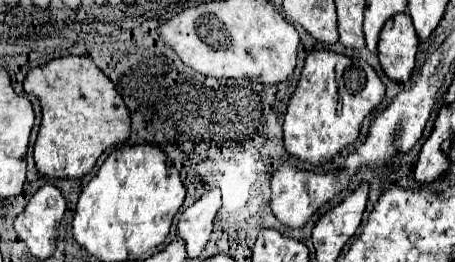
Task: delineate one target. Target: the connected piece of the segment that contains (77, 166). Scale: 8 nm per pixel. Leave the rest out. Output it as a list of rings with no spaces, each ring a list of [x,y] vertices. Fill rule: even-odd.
[[[61,57],[27,73],[25,91],[41,101],[43,121],[35,141],[35,165],[41,175],[79,179],[87,175],[101,153],[125,143],[131,133],[131,115],[111,79],[89,57]]]

